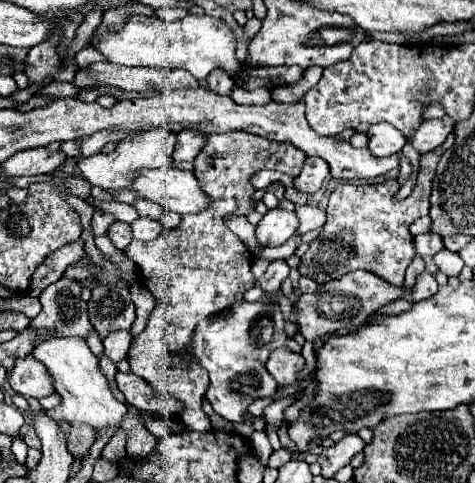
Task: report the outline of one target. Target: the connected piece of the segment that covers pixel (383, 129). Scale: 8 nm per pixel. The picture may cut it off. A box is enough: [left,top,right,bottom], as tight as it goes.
[367,122,407,156]

